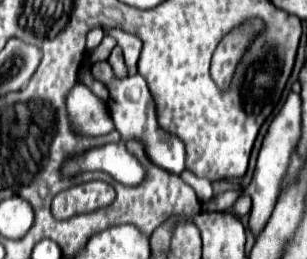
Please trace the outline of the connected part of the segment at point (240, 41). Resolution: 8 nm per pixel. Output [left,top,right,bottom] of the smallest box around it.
[210,19,262,89]

